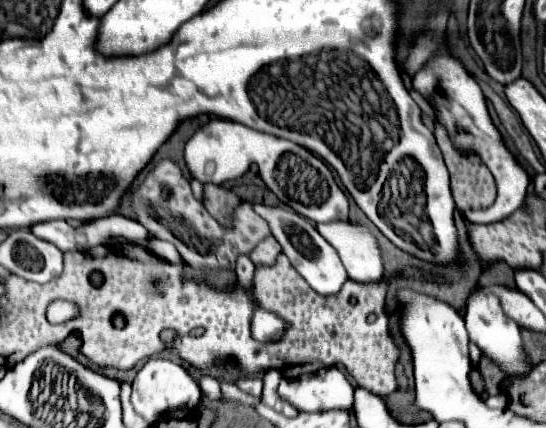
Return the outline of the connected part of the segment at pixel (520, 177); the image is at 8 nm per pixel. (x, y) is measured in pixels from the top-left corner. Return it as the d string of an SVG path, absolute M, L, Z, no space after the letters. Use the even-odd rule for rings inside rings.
M440 54L440 56L432 58L426 66L428 68L422 68L412 78L412 88L432 104L432 108L437 112L438 122L446 128L454 148L460 150L460 154L472 152L478 158L482 158L482 162L490 168L496 186L498 186L500 196L496 198L494 204L486 210L468 210L464 212L466 218L474 224L489 224L512 216L512 212L516 212L524 206L526 189L530 180L528 180L526 170L516 162L516 158L502 144L502 138L490 120L486 100L482 96L480 86L464 70L464 66L452 56ZM466 82L472 82L472 86L468 86ZM438 90L442 90L442 92L438 92Z

